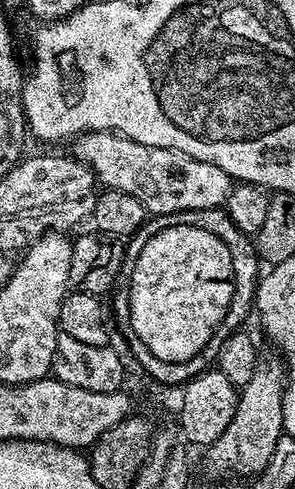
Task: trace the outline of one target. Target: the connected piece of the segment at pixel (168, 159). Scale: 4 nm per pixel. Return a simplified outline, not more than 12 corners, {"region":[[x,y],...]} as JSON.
{"region":[[118,133],[75,138],[104,189],[149,214],[219,209],[234,178]]}

